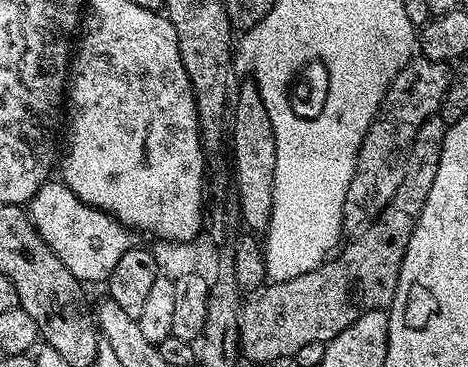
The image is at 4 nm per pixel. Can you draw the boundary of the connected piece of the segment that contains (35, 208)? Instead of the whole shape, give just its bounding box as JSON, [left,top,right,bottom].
[28,178,132,282]

